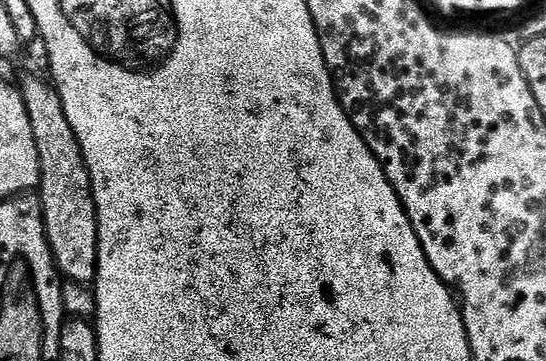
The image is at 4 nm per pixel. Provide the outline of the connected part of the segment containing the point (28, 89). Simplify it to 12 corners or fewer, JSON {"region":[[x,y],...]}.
{"region":[[18,89],[41,161],[37,194],[64,280],[91,285],[99,222],[58,89]]}

